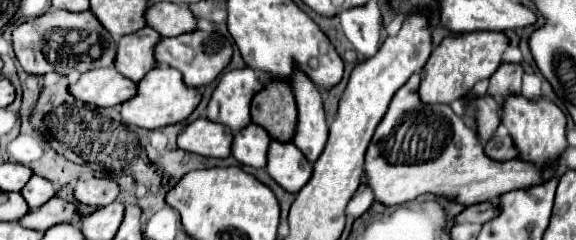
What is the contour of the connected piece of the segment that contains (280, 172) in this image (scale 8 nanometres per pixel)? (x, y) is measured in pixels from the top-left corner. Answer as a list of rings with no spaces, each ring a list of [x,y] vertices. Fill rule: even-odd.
[[[292,140],[270,142],[266,170],[288,192],[298,192],[312,176],[312,164],[304,158]]]

